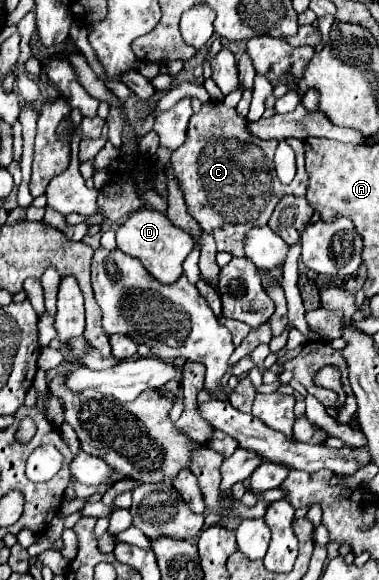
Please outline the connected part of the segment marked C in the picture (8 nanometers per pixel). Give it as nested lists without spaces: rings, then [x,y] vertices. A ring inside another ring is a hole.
[[[220,101],[202,103],[202,109],[190,117],[186,141],[172,153],[171,168],[186,197],[188,213],[198,225],[212,233],[218,251],[228,251],[242,257],[242,239],[248,229],[266,225],[274,205],[284,195],[304,195],[308,187],[308,173],[304,169],[304,141],[288,137],[286,143],[296,153],[296,177],[290,185],[282,185],[274,169],[274,149],[278,139],[260,139],[250,135],[248,119],[240,117],[236,109]],[[224,141],[236,141],[236,151]]]

